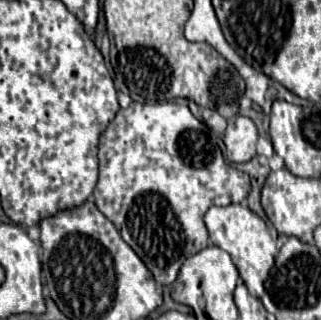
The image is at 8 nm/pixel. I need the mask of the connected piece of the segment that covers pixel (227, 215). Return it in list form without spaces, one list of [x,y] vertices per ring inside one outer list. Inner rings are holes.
[[[231,204],[225,208],[211,206],[205,212],[205,224],[209,230],[211,242],[215,246],[223,248],[231,256],[235,268],[237,266],[237,270],[239,270],[239,276],[243,278],[245,286],[249,288],[249,294],[261,298],[265,292],[263,282],[267,280],[269,270],[277,256],[277,246],[275,246],[275,240],[271,238],[267,224],[259,216],[255,216],[249,208],[243,208],[241,204]]]

